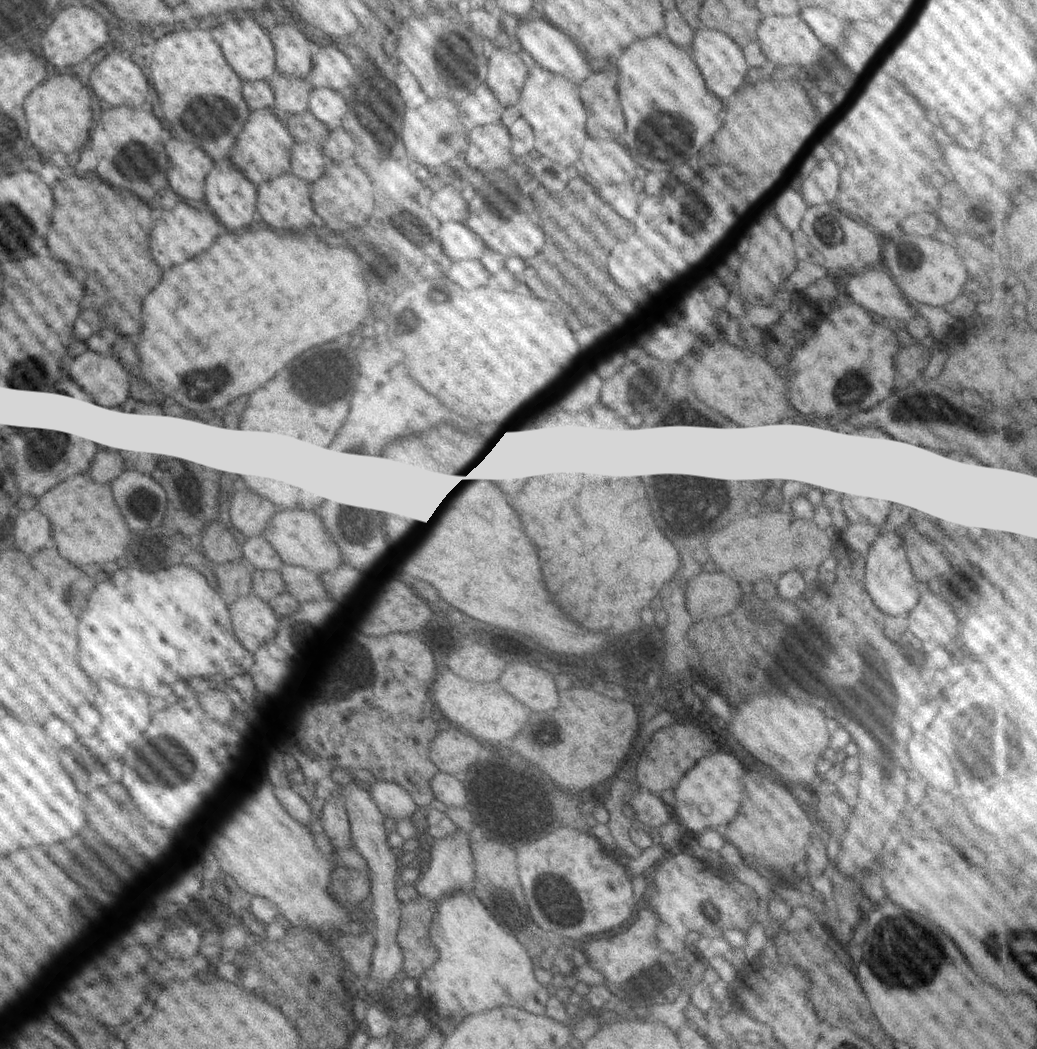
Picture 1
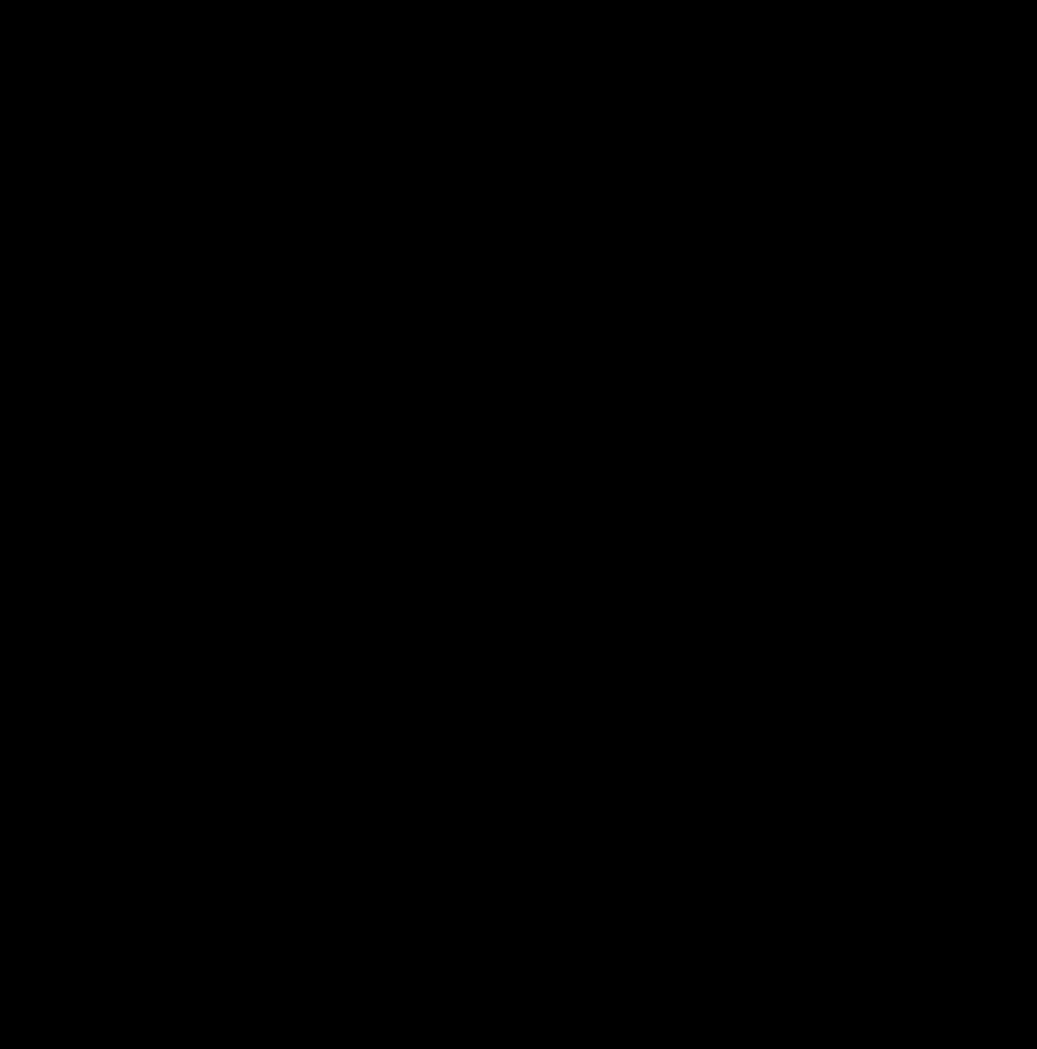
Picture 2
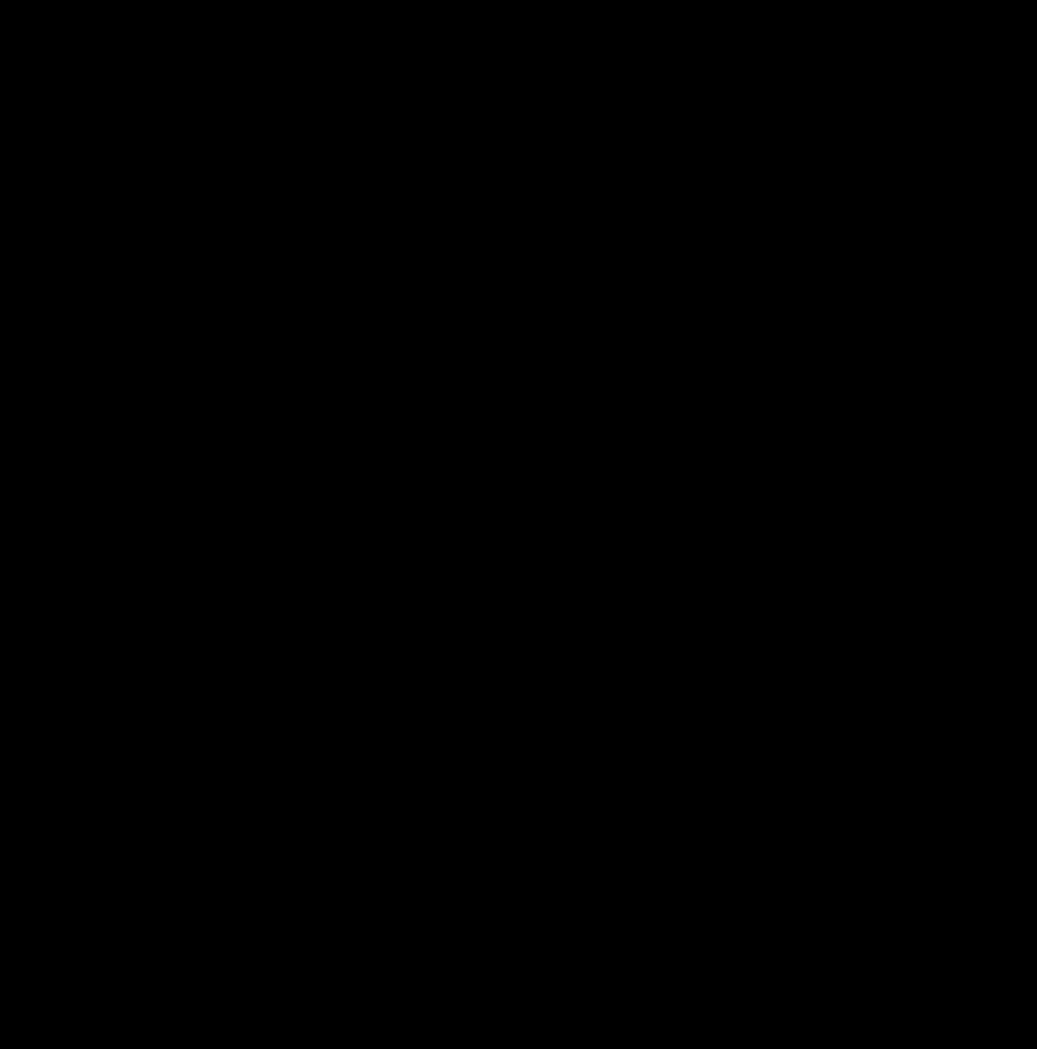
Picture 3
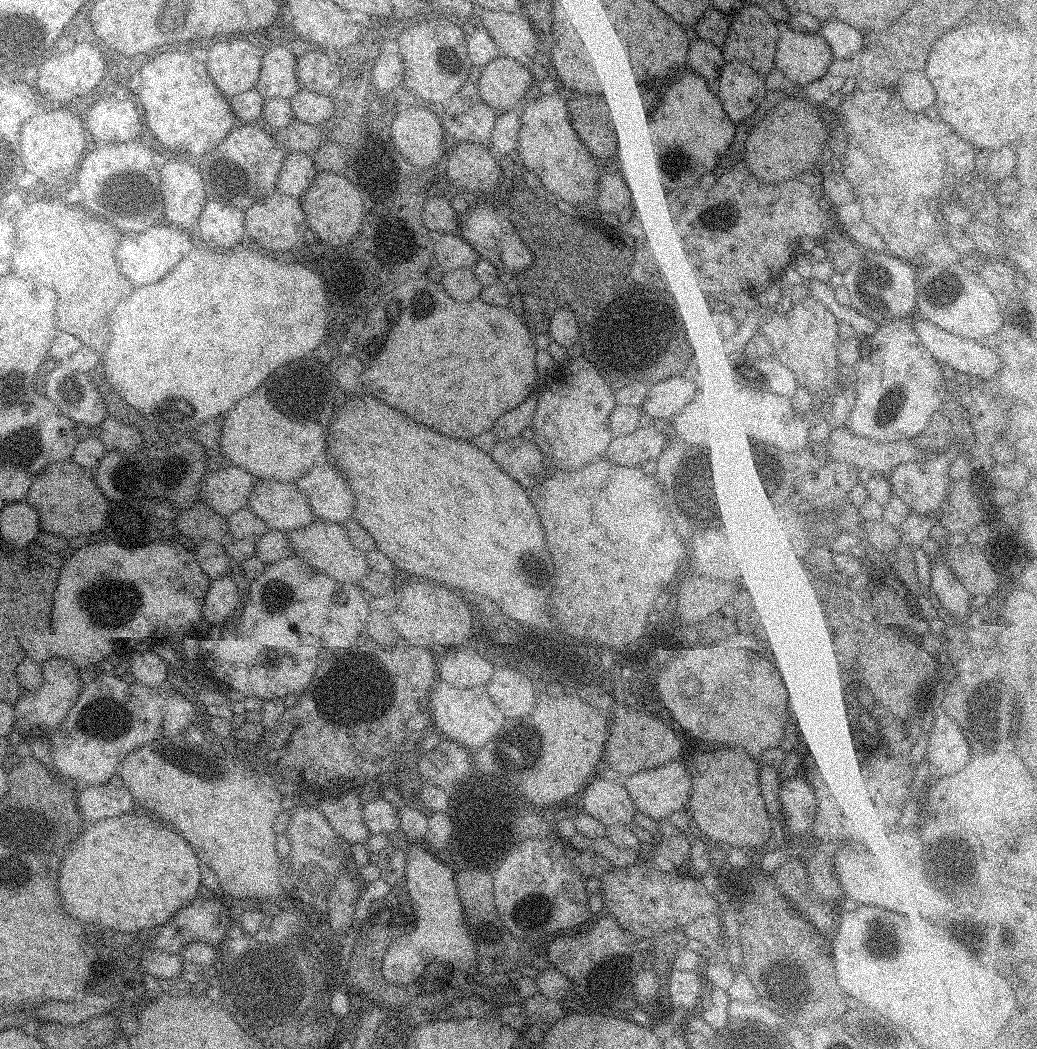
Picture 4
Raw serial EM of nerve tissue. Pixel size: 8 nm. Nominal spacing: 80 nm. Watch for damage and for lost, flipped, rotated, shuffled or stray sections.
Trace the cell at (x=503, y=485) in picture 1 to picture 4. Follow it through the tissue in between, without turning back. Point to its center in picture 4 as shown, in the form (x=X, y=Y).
(x=519, y=458)

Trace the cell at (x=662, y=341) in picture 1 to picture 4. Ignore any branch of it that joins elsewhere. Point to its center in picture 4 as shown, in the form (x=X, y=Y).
(x=663, y=399)

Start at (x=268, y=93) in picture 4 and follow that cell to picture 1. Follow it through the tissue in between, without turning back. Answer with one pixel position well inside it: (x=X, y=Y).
(x=291, y=53)

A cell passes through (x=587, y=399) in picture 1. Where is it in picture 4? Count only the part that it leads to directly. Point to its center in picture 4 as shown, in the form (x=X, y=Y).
(x=569, y=423)

